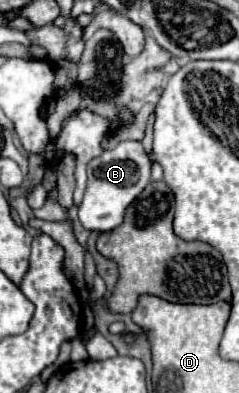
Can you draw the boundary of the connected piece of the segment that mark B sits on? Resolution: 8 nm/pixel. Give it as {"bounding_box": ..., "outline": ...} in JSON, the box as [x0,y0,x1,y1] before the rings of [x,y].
{"bounding_box":[79,142,151,232],"outline":[[[119,142],[113,150],[105,150],[101,156],[93,158],[87,168],[87,190],[79,204],[79,220],[89,230],[109,232],[123,222],[127,206],[143,192],[151,180],[151,158],[141,142]]]}

